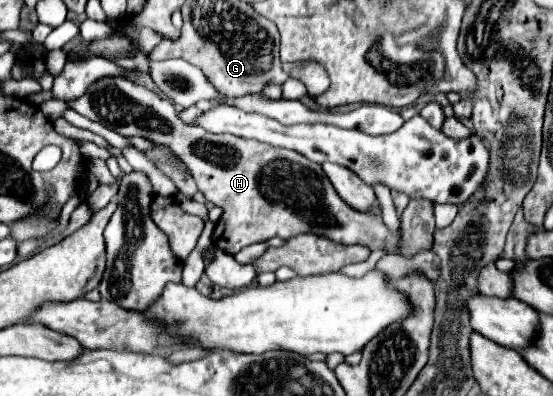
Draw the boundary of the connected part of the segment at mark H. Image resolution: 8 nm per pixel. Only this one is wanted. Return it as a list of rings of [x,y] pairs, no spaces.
[[[127,78],[97,80],[69,108],[121,136],[143,136],[169,146],[187,164],[199,192],[223,208],[219,220],[223,224],[223,240],[219,240],[217,224],[213,242],[229,254],[237,254],[243,246],[265,242],[273,236],[289,240],[297,234],[315,234],[337,244],[361,244],[371,252],[385,250],[387,254],[395,254],[401,250],[401,230],[391,232],[381,216],[367,216],[347,206],[325,176],[321,164],[307,160],[295,150],[273,148],[271,144],[235,134],[213,134],[199,126],[189,126],[181,122],[167,98],[159,98]]]

